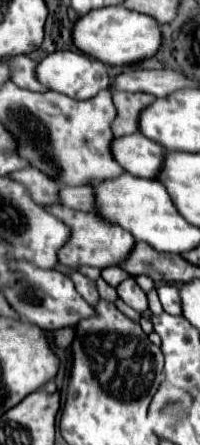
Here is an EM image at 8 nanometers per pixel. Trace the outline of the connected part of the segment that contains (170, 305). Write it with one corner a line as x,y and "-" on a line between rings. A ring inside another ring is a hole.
162,284
162,286
158,286
158,296
160,296
160,302
164,306
164,312
174,314
174,316
182,314
180,294
178,294
178,288
174,284

